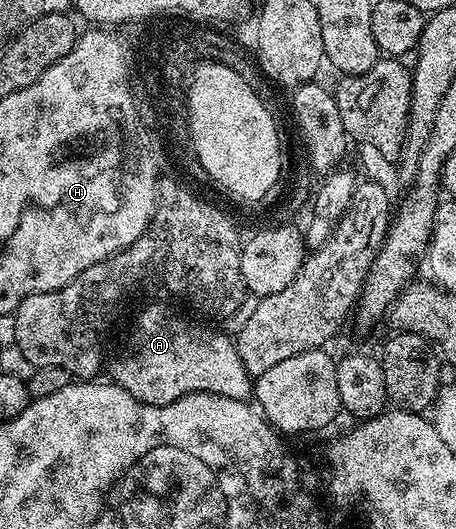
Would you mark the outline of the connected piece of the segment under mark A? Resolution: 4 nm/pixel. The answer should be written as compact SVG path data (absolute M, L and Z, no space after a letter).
M155 307L145 308L135 327L135 344L128 355L121 356L112 365L110 382L125 389L125 393L133 393L137 401L158 407L169 405L189 393L213 393L250 400L253 376L247 372L245 365L241 365L235 339L223 331L214 331L211 328L214 326L191 319L166 315Z

